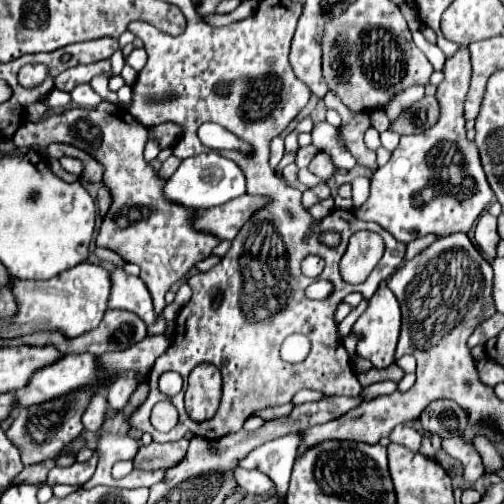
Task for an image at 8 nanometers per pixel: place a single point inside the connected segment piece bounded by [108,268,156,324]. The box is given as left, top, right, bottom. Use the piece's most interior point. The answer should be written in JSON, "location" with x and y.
{"location":[128,292]}

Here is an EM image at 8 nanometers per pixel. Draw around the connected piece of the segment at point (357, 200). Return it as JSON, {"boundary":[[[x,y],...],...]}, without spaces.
{"boundary":[[[356,178],[352,182],[352,202],[354,202],[354,208],[360,208],[366,202],[368,188],[370,188],[370,178]]]}

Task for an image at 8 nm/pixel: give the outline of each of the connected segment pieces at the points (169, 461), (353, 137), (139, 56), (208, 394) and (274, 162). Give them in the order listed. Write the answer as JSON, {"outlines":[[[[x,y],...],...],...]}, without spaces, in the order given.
{"outlines":[[[[182,438],[178,442],[168,442],[168,444],[156,444],[152,442],[150,446],[140,446],[134,462],[134,468],[138,470],[162,470],[162,468],[172,468],[176,466],[188,450],[188,440]]],[[[328,92],[328,96],[324,98],[326,108],[332,108],[336,112],[340,112],[342,124],[340,124],[340,134],[346,142],[346,148],[354,154],[354,158],[358,160],[358,164],[368,166],[372,172],[378,168],[376,164],[376,154],[370,152],[364,144],[364,132],[370,128],[370,118],[368,114],[354,114],[350,108],[346,108],[338,96],[334,96],[334,92]]],[[[132,50],[132,52],[124,58],[124,62],[126,62],[128,66],[132,66],[136,72],[140,72],[140,70],[144,68],[144,64],[146,64],[146,52],[144,52],[144,50]]],[[[202,362],[188,376],[186,390],[186,412],[192,420],[208,420],[218,410],[222,396],[222,376],[214,364]]],[[[276,137],[270,143],[270,166],[273,169],[276,169],[279,162],[284,156],[284,141],[281,140],[281,137]]]]}

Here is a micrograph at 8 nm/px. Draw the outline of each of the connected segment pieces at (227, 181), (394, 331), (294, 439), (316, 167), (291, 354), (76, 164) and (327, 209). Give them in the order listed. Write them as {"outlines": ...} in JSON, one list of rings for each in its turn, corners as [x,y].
{"outlines":[[[[214,150],[182,160],[174,176],[164,184],[164,198],[172,204],[180,204],[190,210],[220,206],[242,194],[246,194],[246,178],[242,176],[242,170]]],[[[378,288],[376,294],[370,298],[364,314],[352,326],[352,332],[358,336],[356,354],[368,358],[374,364],[374,368],[388,368],[390,364],[394,364],[394,350],[398,344],[400,324],[402,324],[402,314],[396,296],[388,288]]],[[[300,430],[300,432],[280,436],[276,440],[264,442],[242,460],[242,468],[258,470],[266,474],[274,482],[278,494],[284,498],[284,494],[288,492],[290,472],[298,454],[298,446],[302,442],[302,434],[304,432]]],[[[318,152],[318,154],[314,156],[314,160],[310,162],[310,172],[316,174],[318,178],[322,178],[322,180],[330,180],[332,174],[336,172],[336,166],[332,164],[332,160],[330,160],[326,154]]],[[[292,334],[288,336],[288,340],[284,340],[280,356],[286,356],[288,362],[296,364],[302,362],[308,356],[308,352],[310,352],[310,340],[302,334]]],[[[62,158],[60,164],[62,164],[64,170],[68,170],[68,172],[72,172],[72,174],[76,174],[76,176],[80,176],[82,170],[84,170],[82,160],[78,160],[78,158]]],[[[326,198],[310,208],[310,214],[316,223],[319,223],[325,216],[334,210],[334,198]]]]}

